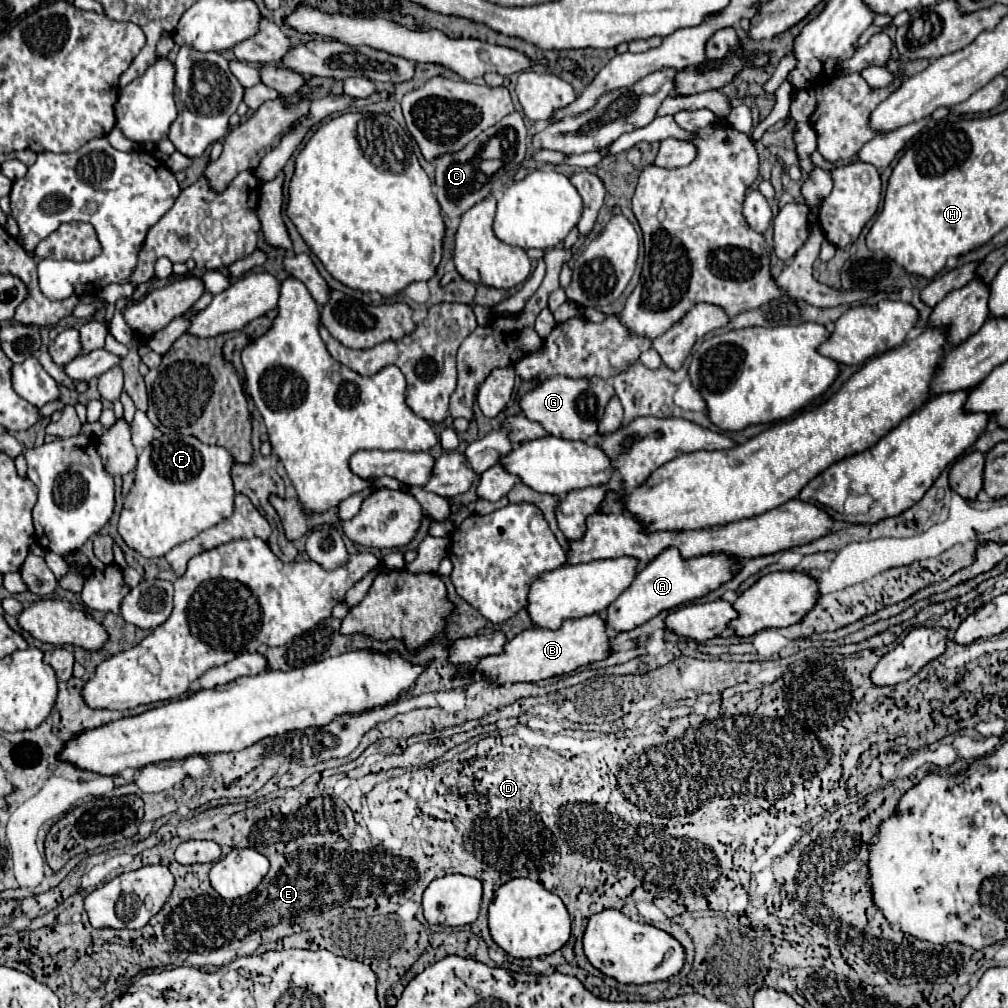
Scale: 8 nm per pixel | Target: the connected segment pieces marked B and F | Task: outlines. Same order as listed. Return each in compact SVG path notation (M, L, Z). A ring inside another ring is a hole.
M600 614L584 616L578 620L566 620L558 630L530 628L516 634L512 640L504 644L500 654L480 658L480 662L468 670L456 674L456 678L470 678L480 674L496 684L516 684L516 682L540 682L554 676L564 676L574 672L580 666L588 666L596 660L604 660L610 654L606 624Z
M168 434L152 444L148 444L138 456L138 468L134 486L124 500L124 508L120 512L118 532L128 548L140 552L144 558L166 556L174 546L198 536L200 532L216 526L218 522L232 516L234 508L234 486L230 482L232 456L222 446L208 446L196 440L194 436Z

